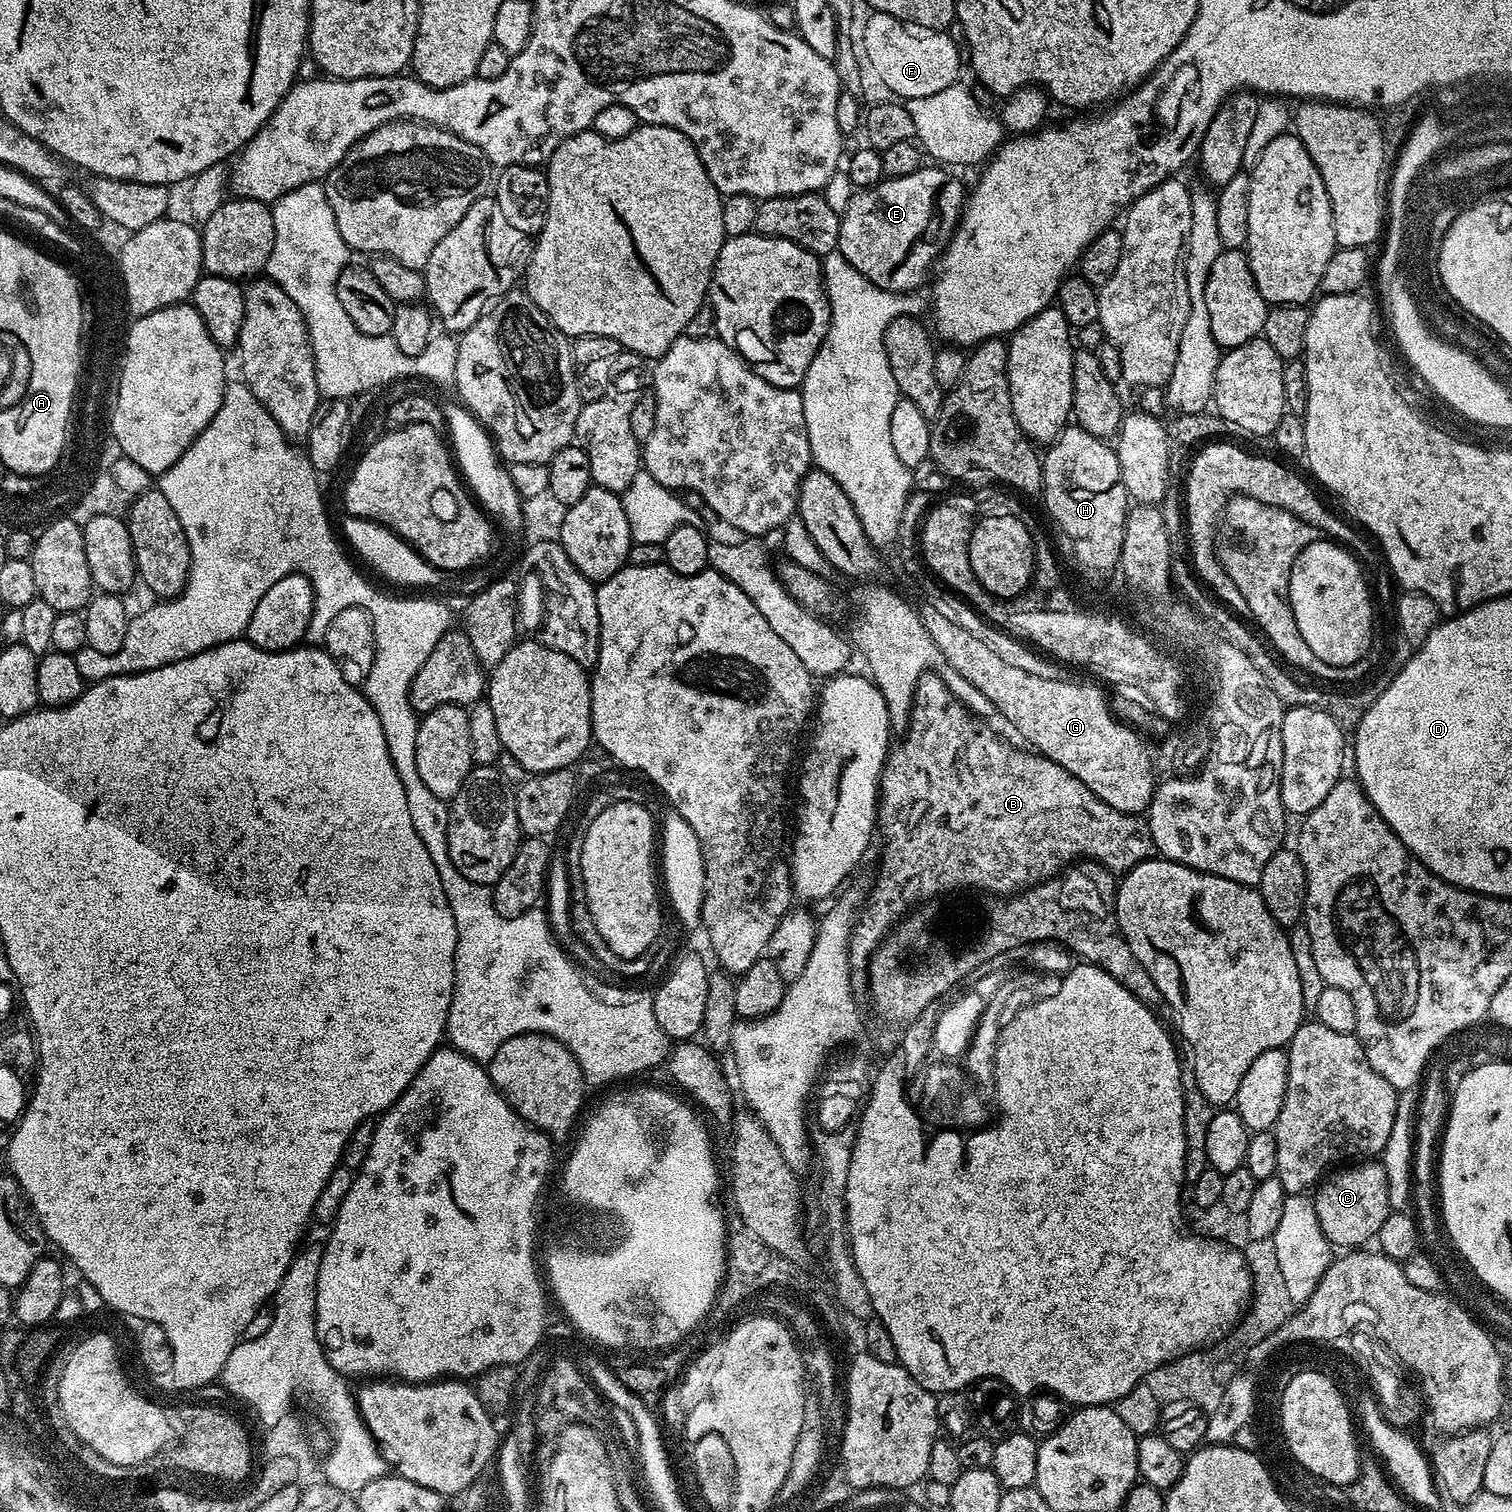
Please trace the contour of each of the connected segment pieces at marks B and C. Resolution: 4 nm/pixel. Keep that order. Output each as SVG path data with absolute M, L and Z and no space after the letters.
M933 671L921 676L912 720L901 739L904 741L889 751L880 771L878 832L884 835L884 853L880 856L876 889L873 892L871 889L870 899L852 927L848 967L853 973L869 967L877 944L893 927L892 919L907 904L920 906L928 902L923 900L955 888L985 888L988 894L1016 894L1053 879L1061 869L1081 858L1123 874L1154 852L1147 819L1106 806L1074 774L1062 770L1050 758L1007 744L990 725L983 724L966 705L956 701L948 683Z
M1383 1163L1353 1164L1356 1164L1353 1168L1344 1168L1336 1173L1333 1171L1314 1192L1318 1226L1322 1226L1322 1234L1340 1250L1356 1250L1367 1245L1364 1244L1367 1240L1375 1241L1382 1230L1382 1222L1386 1222L1390 1211L1386 1170Z

